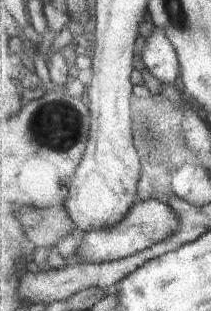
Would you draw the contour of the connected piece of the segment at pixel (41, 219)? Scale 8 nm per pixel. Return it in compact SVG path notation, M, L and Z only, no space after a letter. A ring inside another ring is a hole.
M64 206L49 209L39 207L19 207L19 219L23 221L29 237L35 241L34 247L56 249L58 243L70 236L77 225Z

